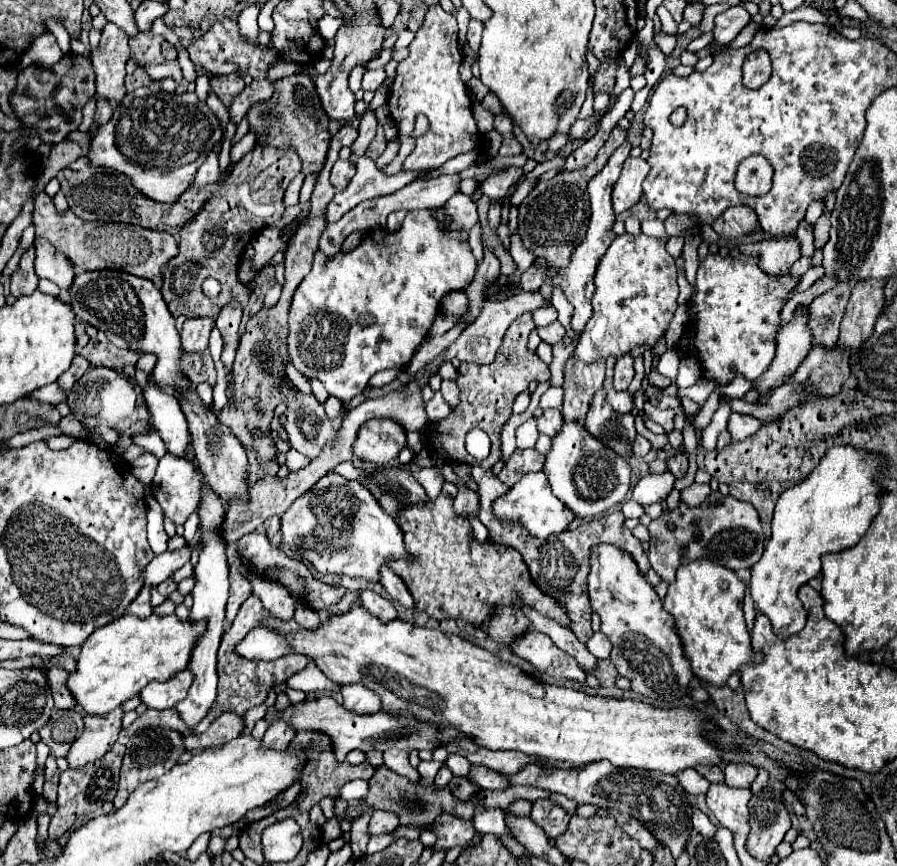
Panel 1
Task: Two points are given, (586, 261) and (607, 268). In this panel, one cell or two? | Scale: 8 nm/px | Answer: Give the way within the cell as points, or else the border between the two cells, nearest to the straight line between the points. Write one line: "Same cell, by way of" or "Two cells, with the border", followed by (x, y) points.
Two cells, with the border (580, 334), (585, 332), (586, 326), (593, 316), (592, 296), (595, 292), (594, 276), (598, 262), (602, 259), (608, 246), (614, 241), (616, 236)

